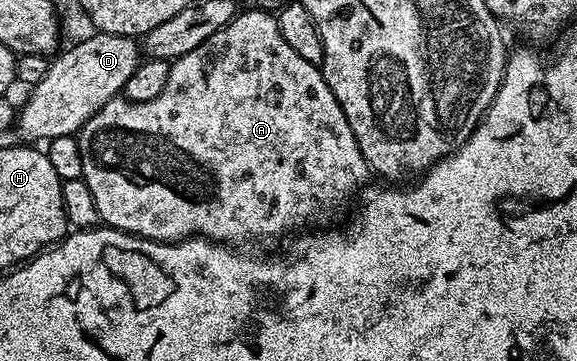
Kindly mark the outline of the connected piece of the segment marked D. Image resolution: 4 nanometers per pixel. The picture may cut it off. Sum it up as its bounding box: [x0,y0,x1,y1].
[18,30,141,142]

